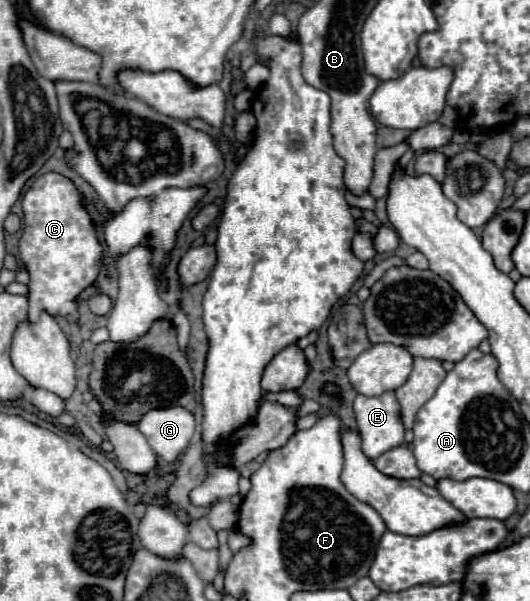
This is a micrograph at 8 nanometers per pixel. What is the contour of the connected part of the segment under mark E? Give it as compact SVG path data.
M393 391L379 397L357 395L355 403L357 429L363 439L363 453L371 459L403 443L403 423L399 415L399 403Z

